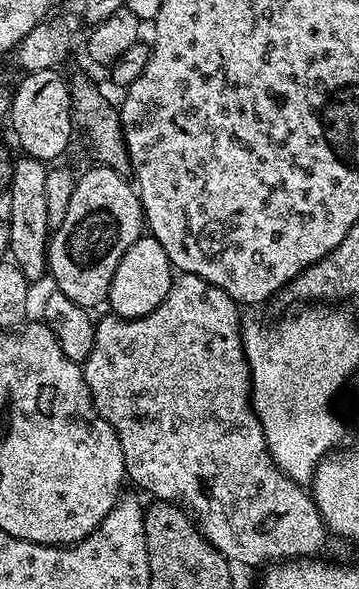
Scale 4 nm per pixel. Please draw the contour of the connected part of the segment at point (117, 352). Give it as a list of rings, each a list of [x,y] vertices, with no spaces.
[[[176,273],[171,280],[171,287],[165,296],[165,300],[161,300],[161,304],[157,304],[157,308],[153,308],[153,312],[149,312],[143,318],[120,318],[118,316],[106,316],[107,318],[99,318],[95,323],[95,335],[93,336],[93,352],[89,352],[87,359],[81,364],[83,368],[83,375],[85,376],[85,384],[91,393],[91,399],[95,401],[97,412],[103,417],[108,424],[113,428],[113,432],[117,436],[117,440],[123,449],[123,459],[125,460],[125,468],[127,469],[127,478],[130,481],[135,481],[140,486],[140,491],[148,490],[152,495],[152,499],[160,502],[174,502],[183,507],[188,514],[195,520],[200,532],[206,538],[209,544],[213,544],[213,548],[217,548],[217,552],[221,552],[227,557],[228,562],[238,564],[240,562],[243,566],[259,566],[258,568],[266,567],[268,564],[278,564],[296,558],[311,558],[312,556],[319,556],[323,550],[323,545],[329,539],[329,531],[323,525],[323,518],[319,515],[319,509],[315,507],[315,499],[311,497],[310,493],[300,483],[294,482],[292,478],[288,477],[283,470],[280,470],[279,465],[273,460],[273,456],[267,447],[265,440],[265,432],[263,425],[259,422],[259,417],[255,414],[255,408],[251,405],[251,369],[247,363],[247,354],[243,351],[243,336],[241,333],[241,321],[239,322],[239,310],[241,311],[240,303],[232,300],[224,290],[217,288],[217,284],[209,284],[209,280],[201,280],[201,276],[193,276],[192,274]]]

